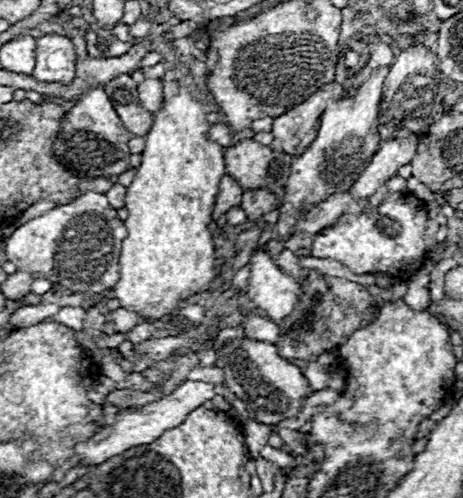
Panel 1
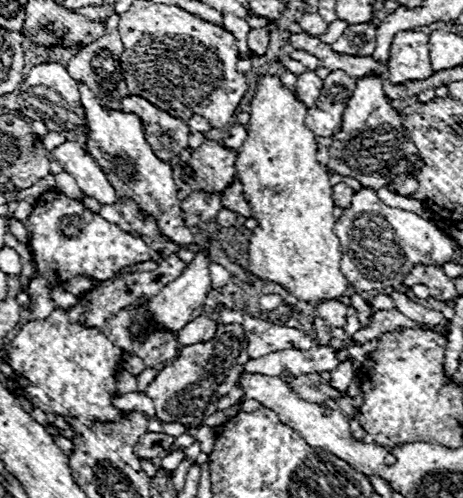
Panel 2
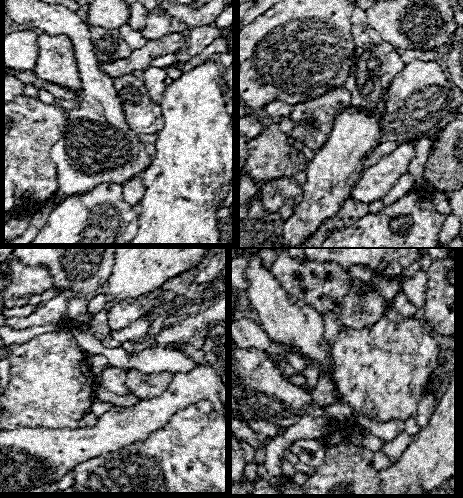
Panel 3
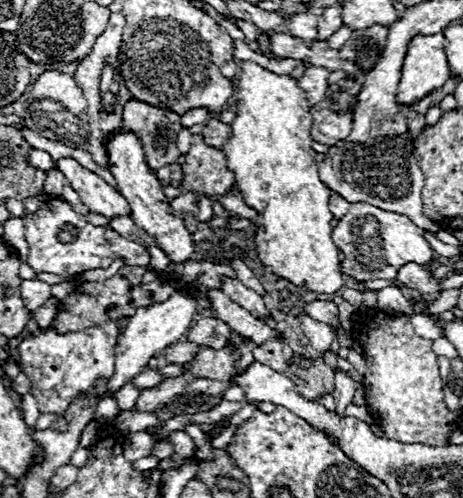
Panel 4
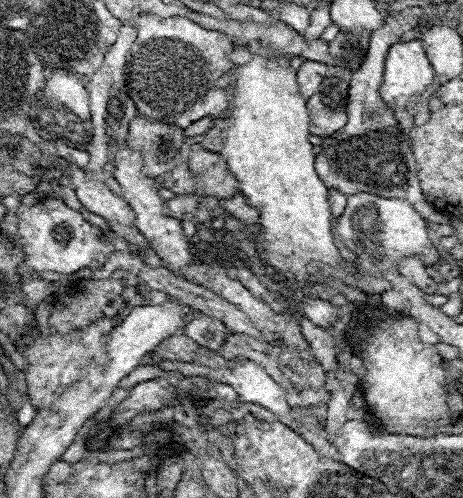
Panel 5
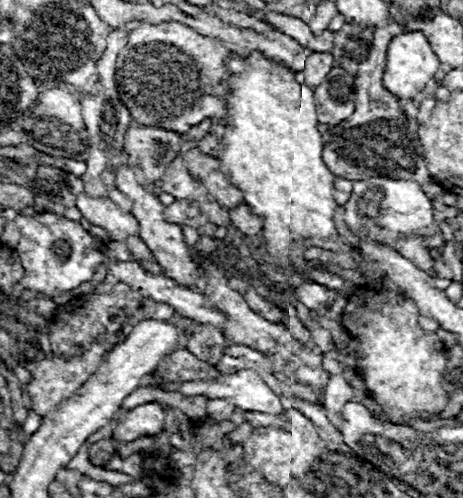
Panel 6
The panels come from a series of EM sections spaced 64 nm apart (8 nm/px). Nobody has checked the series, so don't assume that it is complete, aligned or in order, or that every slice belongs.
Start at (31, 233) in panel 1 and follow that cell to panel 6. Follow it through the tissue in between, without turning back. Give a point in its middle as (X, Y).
(381, 209)

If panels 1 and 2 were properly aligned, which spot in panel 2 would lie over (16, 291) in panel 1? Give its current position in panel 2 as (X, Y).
(446, 296)

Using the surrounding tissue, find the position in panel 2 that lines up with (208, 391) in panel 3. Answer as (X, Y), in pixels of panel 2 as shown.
(245, 391)

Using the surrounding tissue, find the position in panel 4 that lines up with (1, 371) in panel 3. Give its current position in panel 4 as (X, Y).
(448, 369)

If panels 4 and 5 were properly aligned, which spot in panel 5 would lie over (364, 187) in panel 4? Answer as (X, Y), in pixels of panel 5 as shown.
(361, 176)

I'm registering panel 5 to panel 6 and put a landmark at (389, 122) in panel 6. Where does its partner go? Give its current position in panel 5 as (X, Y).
(382, 136)

